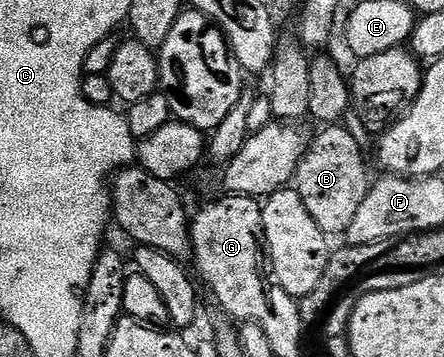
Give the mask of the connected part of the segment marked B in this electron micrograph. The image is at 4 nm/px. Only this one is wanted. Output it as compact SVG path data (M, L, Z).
M328 124L315 139L308 143L308 151L302 156L291 185L302 196L302 204L306 204L306 212L310 212L314 224L322 228L329 236L347 235L354 215L366 200L366 192L370 185L368 178L368 162L364 159L364 150L360 142L344 127L344 124Z

